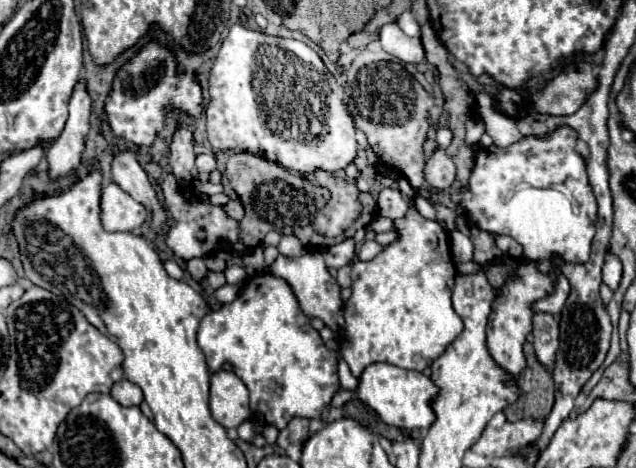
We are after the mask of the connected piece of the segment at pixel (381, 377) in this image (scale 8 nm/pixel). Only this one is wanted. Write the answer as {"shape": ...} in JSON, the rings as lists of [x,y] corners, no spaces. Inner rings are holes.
{"shape":[[[375,363],[363,371],[357,393],[351,393],[347,389],[339,389],[335,393],[333,407],[341,407],[345,401],[357,397],[363,403],[367,403],[371,409],[375,409],[377,415],[387,425],[395,425],[399,429],[429,429],[435,421],[433,401],[437,399],[437,395],[439,395],[439,387],[427,375],[387,363]]]}

